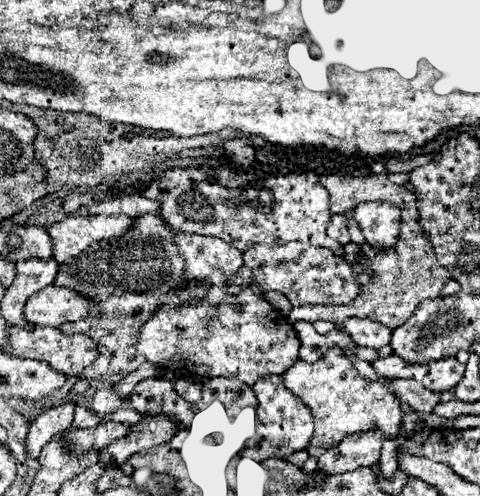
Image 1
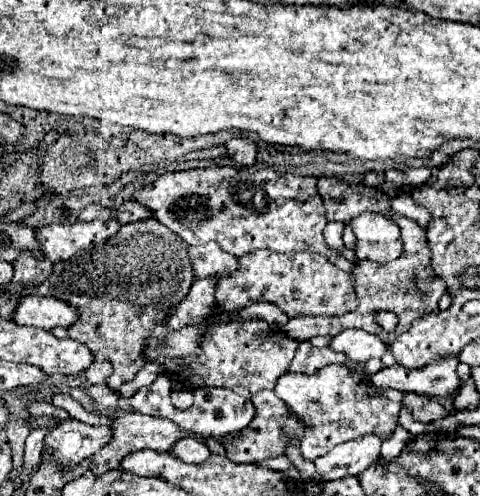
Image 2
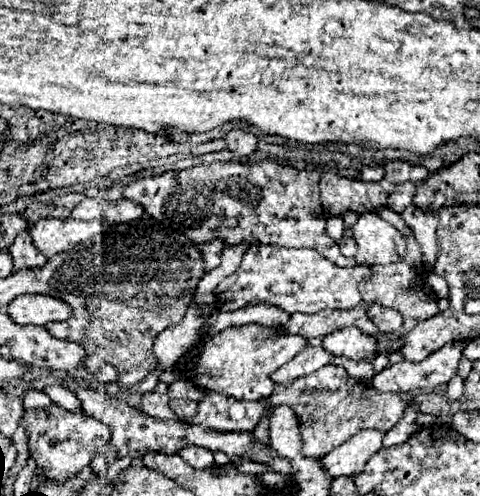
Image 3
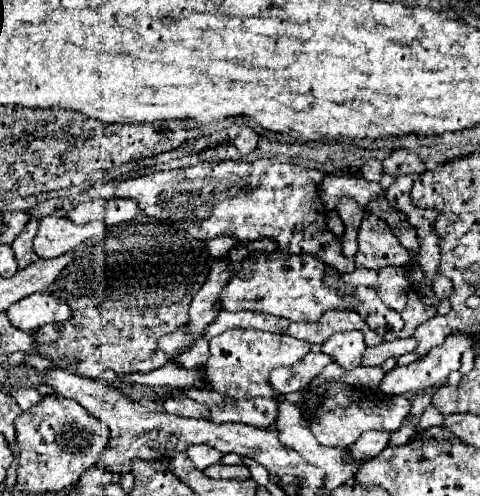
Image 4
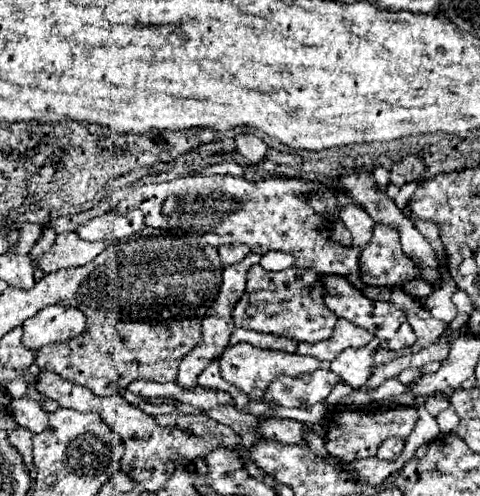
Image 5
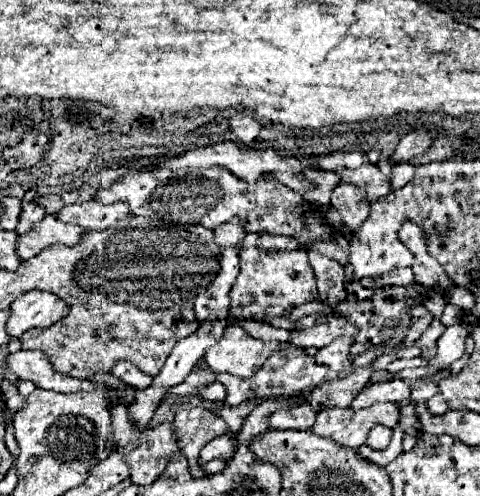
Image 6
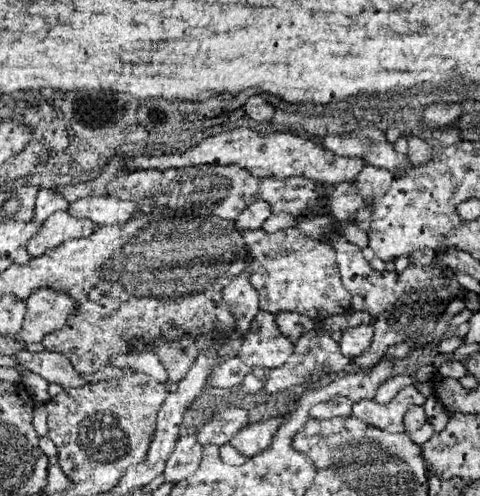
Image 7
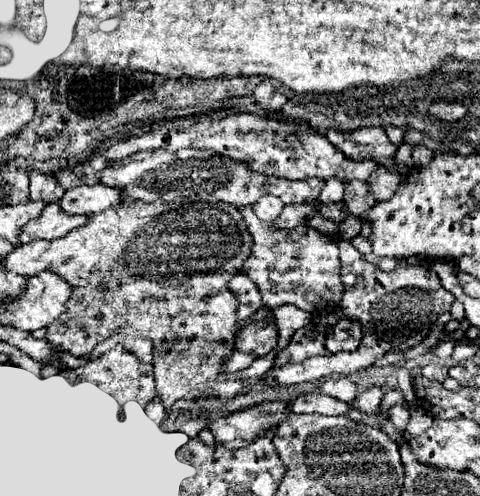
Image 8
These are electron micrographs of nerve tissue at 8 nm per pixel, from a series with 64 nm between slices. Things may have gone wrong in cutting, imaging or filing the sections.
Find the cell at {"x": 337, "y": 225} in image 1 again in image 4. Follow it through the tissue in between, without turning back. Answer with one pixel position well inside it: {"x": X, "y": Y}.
{"x": 334, "y": 222}

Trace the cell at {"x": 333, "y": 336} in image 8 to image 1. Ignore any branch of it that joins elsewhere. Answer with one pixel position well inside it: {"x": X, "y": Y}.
{"x": 364, "y": 333}

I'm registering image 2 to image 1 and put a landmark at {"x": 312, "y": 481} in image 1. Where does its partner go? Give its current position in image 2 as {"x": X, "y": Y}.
{"x": 304, "y": 485}

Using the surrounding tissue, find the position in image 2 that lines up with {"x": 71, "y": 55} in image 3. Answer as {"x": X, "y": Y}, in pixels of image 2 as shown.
{"x": 67, "y": 53}

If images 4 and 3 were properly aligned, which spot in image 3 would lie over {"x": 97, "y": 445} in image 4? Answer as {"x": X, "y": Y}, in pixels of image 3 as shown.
{"x": 99, "y": 445}

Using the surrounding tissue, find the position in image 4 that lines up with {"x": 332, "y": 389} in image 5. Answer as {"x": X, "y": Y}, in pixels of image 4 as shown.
{"x": 320, "y": 375}

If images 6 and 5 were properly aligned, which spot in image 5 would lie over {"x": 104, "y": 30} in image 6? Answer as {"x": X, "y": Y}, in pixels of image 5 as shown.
{"x": 110, "y": 47}

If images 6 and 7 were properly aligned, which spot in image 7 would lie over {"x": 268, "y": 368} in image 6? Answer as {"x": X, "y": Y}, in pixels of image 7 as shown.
{"x": 296, "y": 357}

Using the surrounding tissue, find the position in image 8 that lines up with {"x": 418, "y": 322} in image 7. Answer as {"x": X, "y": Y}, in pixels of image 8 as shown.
{"x": 405, "y": 328}

